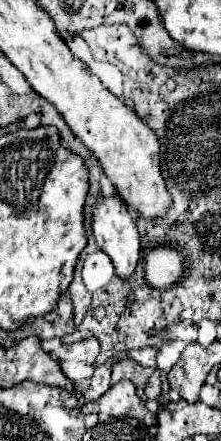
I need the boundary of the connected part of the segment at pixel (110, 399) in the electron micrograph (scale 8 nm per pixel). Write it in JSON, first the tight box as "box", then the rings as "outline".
{"box":[85,380,145,420],"outline":[[[129,380],[113,384],[97,402],[85,404],[87,412],[107,414],[107,416],[131,416],[143,420],[145,402],[135,394],[135,386]]]}

